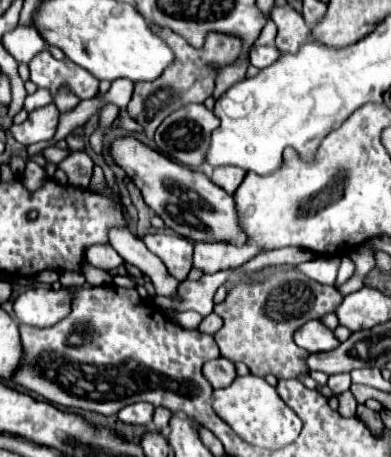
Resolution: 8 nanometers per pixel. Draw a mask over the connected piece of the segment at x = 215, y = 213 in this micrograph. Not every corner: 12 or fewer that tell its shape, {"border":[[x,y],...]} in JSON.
{"border":[[134,137],[110,157],[182,237],[244,243],[234,199]]}

